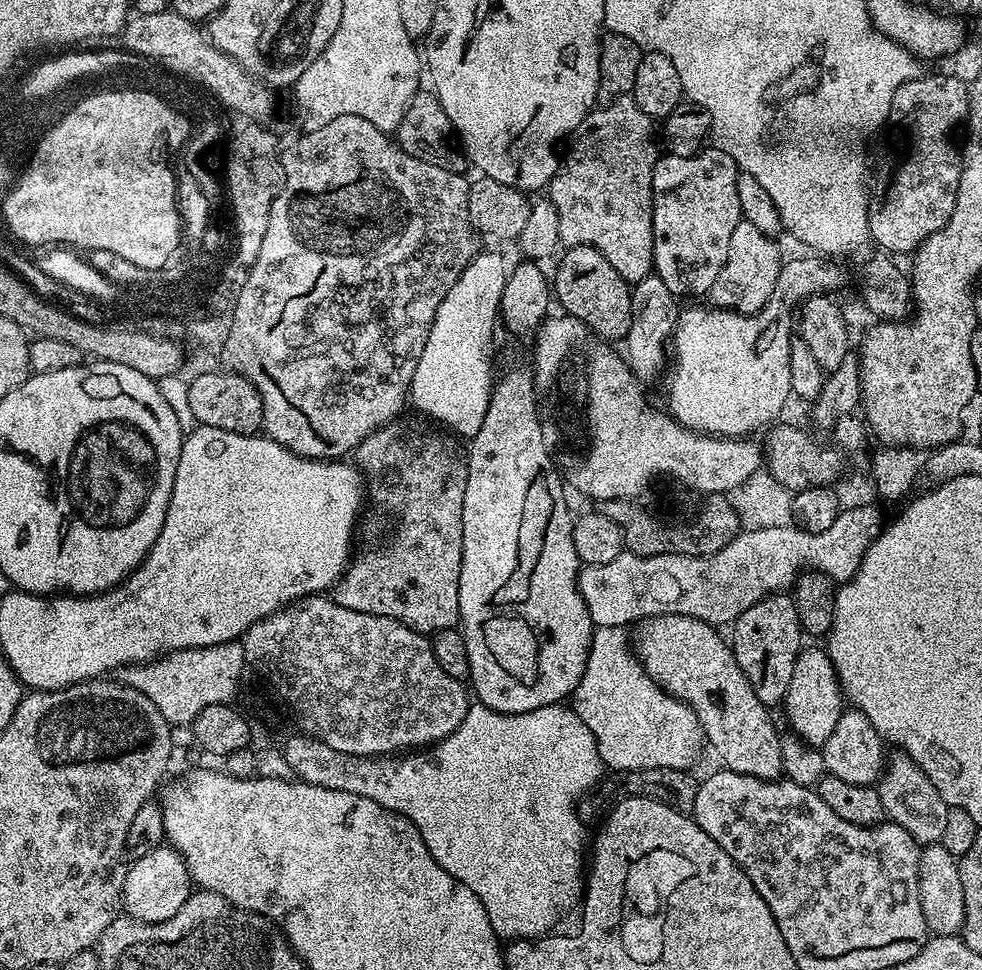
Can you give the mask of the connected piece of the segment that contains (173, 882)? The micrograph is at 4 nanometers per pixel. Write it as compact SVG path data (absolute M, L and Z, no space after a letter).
M161 846L129 863L122 908L127 915L147 924L166 922L166 918L174 918L174 914L182 910L182 902L186 902L193 891L192 876L183 856L171 846Z

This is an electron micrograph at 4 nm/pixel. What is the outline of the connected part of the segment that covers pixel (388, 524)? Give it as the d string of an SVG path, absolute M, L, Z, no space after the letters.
M401 415L389 424L383 424L374 430L361 442L354 453L355 463L366 477L366 492L376 503L376 517L373 520L363 521L364 545L360 553L351 557L350 563L344 569L344 575L332 585L330 599L338 602L338 606L346 606L350 610L358 610L375 616L388 616L392 620L402 622L415 632L435 634L447 628L456 628L460 622L460 603L458 602L458 586L460 585L460 571L462 570L462 502L466 498L466 478L468 477L468 453L465 445L451 431L421 418L419 415Z

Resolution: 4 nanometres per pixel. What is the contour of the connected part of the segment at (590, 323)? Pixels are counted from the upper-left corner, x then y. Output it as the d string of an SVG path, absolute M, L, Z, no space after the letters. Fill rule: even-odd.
M574 244L567 249L564 257L559 257L560 265L556 268L556 280L554 276L554 300L561 304L567 315L575 320L581 320L585 329L597 332L601 341L623 341L627 337L632 325L632 288L606 262L606 258L589 244Z

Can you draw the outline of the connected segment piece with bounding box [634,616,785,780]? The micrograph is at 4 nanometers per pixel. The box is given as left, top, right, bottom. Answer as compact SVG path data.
M649 616L639 621L634 632L634 651L640 657L640 664L650 674L650 678L663 692L669 692L674 698L688 704L694 710L704 730L704 738L709 749L716 751L723 767L730 772L746 774L759 780L779 780L785 771L782 758L782 733L772 721L769 705L764 704L754 694L754 686L742 674L732 645L719 636L713 625L696 620L692 616Z

